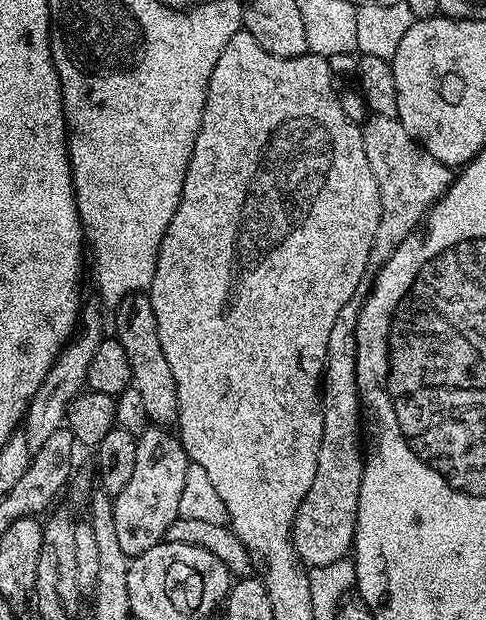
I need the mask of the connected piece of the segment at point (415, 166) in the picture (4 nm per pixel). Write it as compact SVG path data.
M370 116L368 120L361 130L363 151L367 151L367 163L371 163L371 175L375 175L381 200L379 227L375 227L369 264L380 267L399 243L403 243L403 239L425 220L433 204L449 189L455 173L425 150L396 117Z

